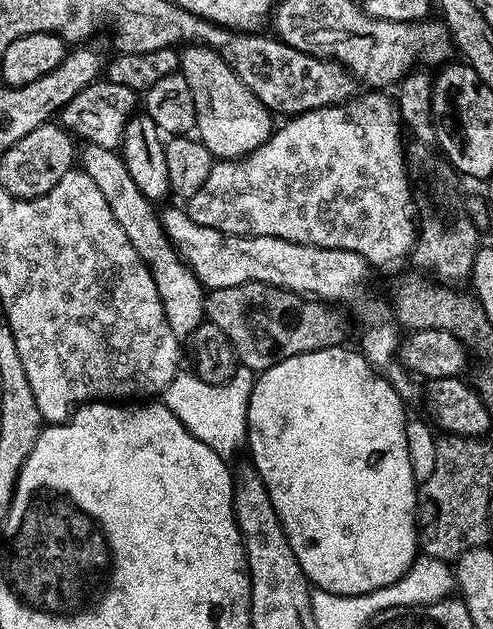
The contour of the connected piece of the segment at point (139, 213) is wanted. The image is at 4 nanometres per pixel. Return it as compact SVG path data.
M86 144L84 148L85 150L82 153L80 150L79 153L79 168L81 172L91 175L95 187L99 187L103 199L107 199L111 215L115 215L119 227L123 227L123 232L127 234L127 239L131 239L131 247L139 251L139 259L143 259L143 263L151 271L151 279L155 279L155 291L159 291L163 315L167 315L171 331L178 339L192 337L195 327L199 327L201 322L206 320L205 286L189 270L189 264L181 260L177 249L169 242L154 202L146 199L139 187L135 187L135 179L131 179L131 171L127 171L120 152L114 151L108 145Z

